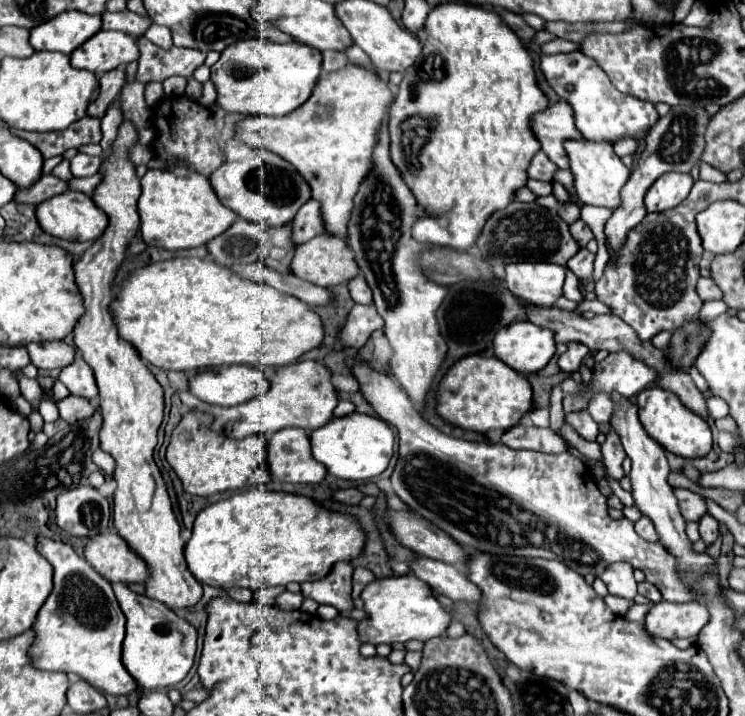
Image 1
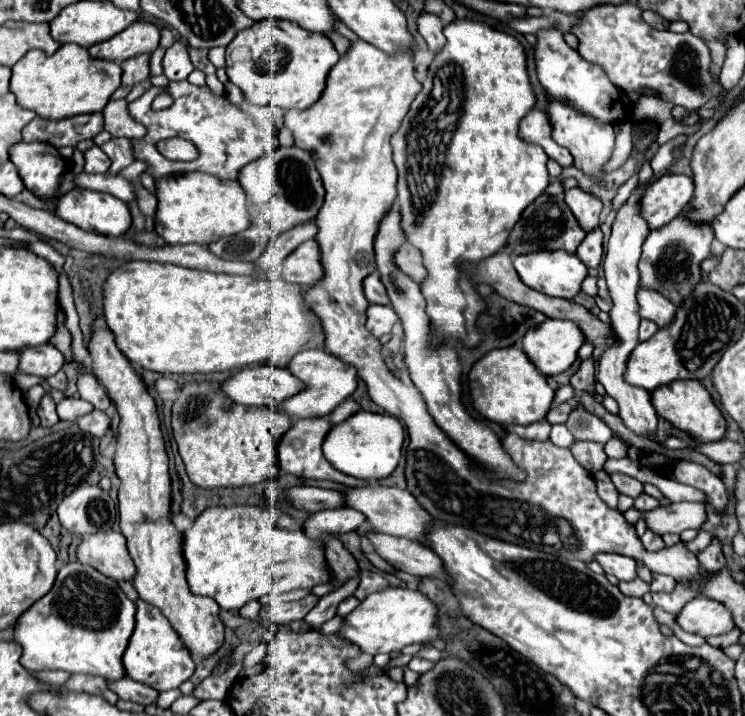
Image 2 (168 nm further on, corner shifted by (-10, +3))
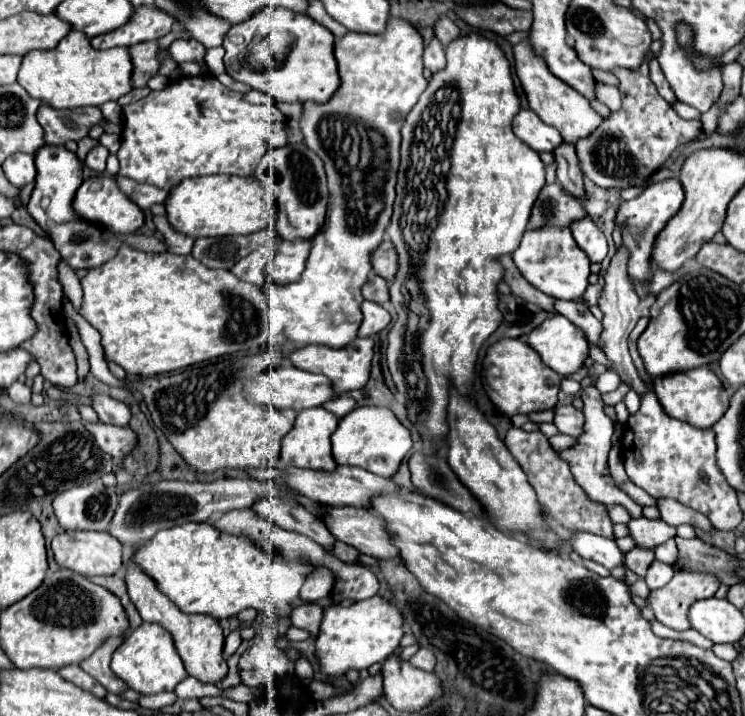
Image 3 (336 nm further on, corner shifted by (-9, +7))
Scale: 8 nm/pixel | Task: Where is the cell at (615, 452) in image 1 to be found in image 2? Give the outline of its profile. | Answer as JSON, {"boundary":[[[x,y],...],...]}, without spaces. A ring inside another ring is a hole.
{"boundary":[[[620,472],[610,474],[610,478],[612,478],[612,482],[614,482],[614,486],[616,486],[616,490],[620,494],[626,494],[630,498],[636,498],[636,496],[642,494],[642,484],[638,480],[634,480],[634,478],[626,476],[626,474],[620,474]]]}

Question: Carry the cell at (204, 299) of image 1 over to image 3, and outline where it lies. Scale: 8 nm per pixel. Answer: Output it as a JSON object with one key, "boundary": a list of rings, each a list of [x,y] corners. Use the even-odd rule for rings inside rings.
{"boundary":[[[121,246],[117,256],[99,268],[91,268],[81,280],[81,316],[99,330],[105,358],[117,362],[129,374],[155,376],[191,364],[207,362],[225,354],[273,346],[283,336],[283,328],[269,326],[269,296],[263,288],[237,280],[231,270],[205,268],[199,260],[177,254],[147,254]]]}

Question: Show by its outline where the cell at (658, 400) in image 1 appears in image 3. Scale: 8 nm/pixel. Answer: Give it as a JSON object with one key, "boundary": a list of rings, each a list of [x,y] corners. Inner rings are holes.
{"boundary":[[[695,368],[689,372],[677,372],[673,376],[659,376],[653,380],[653,390],[663,406],[663,410],[687,424],[693,424],[695,428],[709,430],[721,416],[725,414],[725,408],[729,408],[729,392],[723,388],[721,380],[713,374],[713,370],[705,368]]]}

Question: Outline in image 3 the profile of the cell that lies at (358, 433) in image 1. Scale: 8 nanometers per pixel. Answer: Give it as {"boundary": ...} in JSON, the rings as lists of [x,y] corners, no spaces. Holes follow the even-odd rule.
{"boundary":[[[357,406],[353,412],[339,420],[339,426],[331,436],[331,444],[337,465],[357,466],[377,476],[391,478],[397,472],[401,460],[411,450],[413,442],[409,430],[399,422],[399,418],[389,408]]]}

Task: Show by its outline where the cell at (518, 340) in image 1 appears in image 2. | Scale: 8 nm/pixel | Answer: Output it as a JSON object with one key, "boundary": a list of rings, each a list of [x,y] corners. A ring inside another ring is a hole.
{"boundary":[[[548,318],[526,332],[522,350],[544,376],[556,376],[572,366],[584,342],[586,338],[574,322]]]}

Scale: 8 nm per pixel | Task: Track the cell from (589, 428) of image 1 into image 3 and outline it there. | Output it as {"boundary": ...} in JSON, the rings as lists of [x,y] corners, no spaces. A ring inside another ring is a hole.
{"boundary":[[[559,406],[555,408],[555,426],[561,434],[569,436],[581,436],[583,432],[583,412],[579,412],[575,406]]]}

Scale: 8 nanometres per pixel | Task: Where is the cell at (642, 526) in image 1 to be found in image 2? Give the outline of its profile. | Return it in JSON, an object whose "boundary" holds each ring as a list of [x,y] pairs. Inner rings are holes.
{"boundary":[[[646,530],[646,534],[644,534],[640,540],[642,540],[642,544],[644,544],[644,548],[646,548],[646,550],[656,552],[656,550],[662,550],[662,548],[664,548],[662,538],[660,538],[660,536],[654,536],[650,530]]]}

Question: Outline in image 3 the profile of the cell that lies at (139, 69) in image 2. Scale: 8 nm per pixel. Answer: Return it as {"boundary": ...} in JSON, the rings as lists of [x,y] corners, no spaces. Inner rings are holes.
{"boundary":[[[143,42],[143,44],[135,44],[129,48],[131,62],[133,62],[133,74],[131,74],[133,88],[143,88],[147,80],[153,74],[157,74],[159,70],[157,52],[159,52],[157,42]]]}

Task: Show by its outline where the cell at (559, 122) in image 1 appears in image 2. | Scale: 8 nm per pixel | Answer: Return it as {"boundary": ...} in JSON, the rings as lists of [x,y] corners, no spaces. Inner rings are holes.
{"boundary":[[[530,110],[520,122],[520,138],[528,144],[538,144],[548,154],[548,158],[556,160],[562,168],[572,166],[572,156],[566,148],[558,146],[550,136],[550,120],[544,110]]]}

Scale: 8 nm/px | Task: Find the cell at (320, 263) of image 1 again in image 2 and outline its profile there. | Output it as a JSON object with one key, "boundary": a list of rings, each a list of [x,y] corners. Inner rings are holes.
{"boundary":[[[314,240],[300,244],[284,258],[280,276],[292,284],[314,286],[322,276],[322,266],[318,264],[318,244],[314,244]]]}

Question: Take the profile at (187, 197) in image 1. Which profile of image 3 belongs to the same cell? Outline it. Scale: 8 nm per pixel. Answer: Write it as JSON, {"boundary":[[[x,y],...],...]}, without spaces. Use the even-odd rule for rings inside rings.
{"boundary":[[[197,176],[181,180],[177,188],[169,190],[169,204],[165,204],[165,212],[173,230],[191,236],[193,240],[205,236],[247,235],[273,224],[275,220],[273,210],[269,214],[269,210],[265,208],[263,196],[265,190],[253,176]]]}

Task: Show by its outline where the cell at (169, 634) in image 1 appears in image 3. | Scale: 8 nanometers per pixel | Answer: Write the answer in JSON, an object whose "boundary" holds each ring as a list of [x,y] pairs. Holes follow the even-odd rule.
{"boundary":[[[141,624],[135,628],[129,638],[123,640],[123,644],[113,652],[111,670],[129,684],[129,688],[141,692],[141,694],[159,694],[173,690],[181,680],[187,678],[185,666],[181,664],[181,658],[177,656],[177,650],[173,648],[173,638],[165,628],[159,624]]]}

